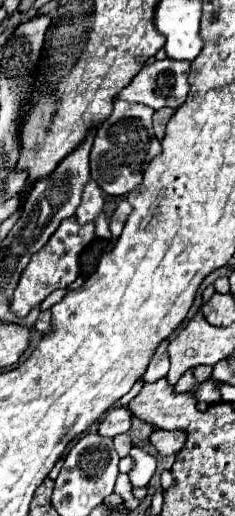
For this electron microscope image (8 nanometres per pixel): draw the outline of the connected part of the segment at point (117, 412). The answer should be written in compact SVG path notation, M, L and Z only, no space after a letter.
M113 406L109 408L99 422L99 434L101 436L117 436L117 434L125 434L131 428L131 414L127 408L123 406Z

